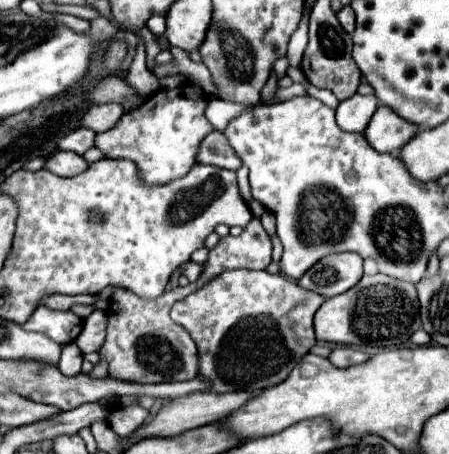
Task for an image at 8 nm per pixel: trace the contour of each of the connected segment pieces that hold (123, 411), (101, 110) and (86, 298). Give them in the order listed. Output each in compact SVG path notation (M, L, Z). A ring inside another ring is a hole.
M118 405L118 407L112 409L108 423L114 429L114 433L118 433L120 437L128 437L140 425L144 425L148 417L150 417L150 411L142 409L140 405L128 405L128 407Z
M104 103L104 105L94 105L92 111L88 111L84 117L86 127L92 127L98 133L108 131L110 127L116 127L116 123L120 121L120 117L124 114L123 107L118 103Z
M50 295L50 297L44 299L44 305L52 307L52 309L68 311L76 303L80 303L80 305L94 305L90 297L92 295Z

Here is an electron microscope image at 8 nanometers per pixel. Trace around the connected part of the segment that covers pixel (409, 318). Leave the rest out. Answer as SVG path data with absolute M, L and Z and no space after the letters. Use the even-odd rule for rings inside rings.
M364 275L350 291L330 297L314 317L316 337L320 341L344 343L344 345L370 345L380 349L394 349L410 339L420 329L420 305L414 283L404 279L392 279L388 275Z

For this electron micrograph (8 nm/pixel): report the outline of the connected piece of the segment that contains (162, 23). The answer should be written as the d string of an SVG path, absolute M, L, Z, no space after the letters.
M152 13L152 17L148 19L146 25L154 35L164 35L164 31L166 31L166 19L162 15L158 15L158 13Z

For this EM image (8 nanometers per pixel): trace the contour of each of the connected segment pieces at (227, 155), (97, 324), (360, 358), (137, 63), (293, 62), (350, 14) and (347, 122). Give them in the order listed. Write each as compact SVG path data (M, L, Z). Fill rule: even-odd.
M212 131L210 135L204 137L196 159L198 159L198 163L216 165L222 169L232 169L232 171L238 171L242 167L240 157L232 151L228 139L224 139L224 135L220 131Z
M95 309L84 321L84 327L75 340L82 354L98 352L102 347L108 324L105 311Z
M336 347L330 353L330 363L334 363L336 367L350 367L350 365L358 365L368 361L368 355L362 351L354 351L352 347Z
M138 37L136 55L134 55L134 61L132 61L132 67L130 67L130 73L128 73L126 81L142 97L148 97L148 95L152 95L160 89L158 77L146 69L146 51L144 51L144 39L142 37Z
M304 11L302 23L298 25L298 29L292 35L290 45L288 45L288 65L290 67L300 67L300 59L304 55L306 41L308 41L308 11Z
M342 7L338 13L336 13L336 17L338 17L338 21L340 21L340 25L344 27L344 31L348 31L348 33L352 33L354 31L354 11L352 11L352 7Z
M356 93L338 105L336 121L338 121L340 129L344 129L348 133L364 133L370 117L374 115L376 109L378 109L376 97L372 97L372 95L364 97L364 95Z

